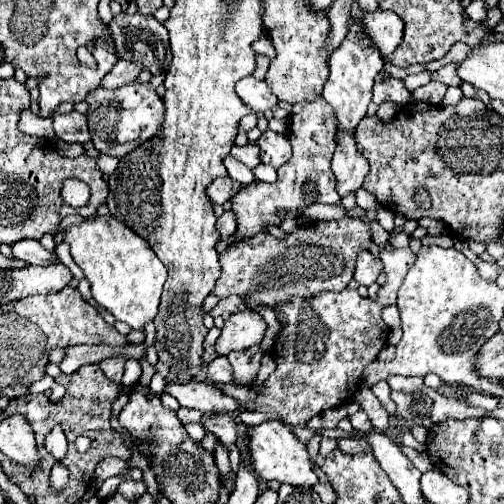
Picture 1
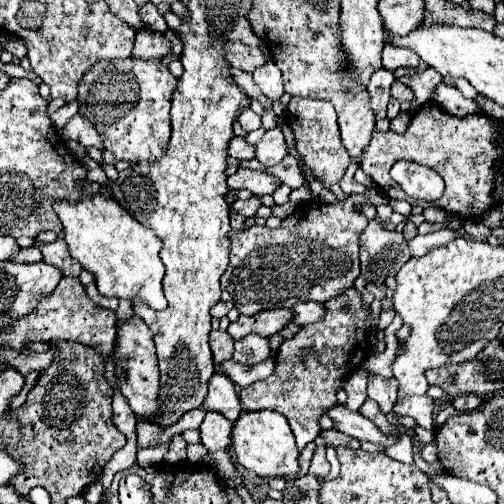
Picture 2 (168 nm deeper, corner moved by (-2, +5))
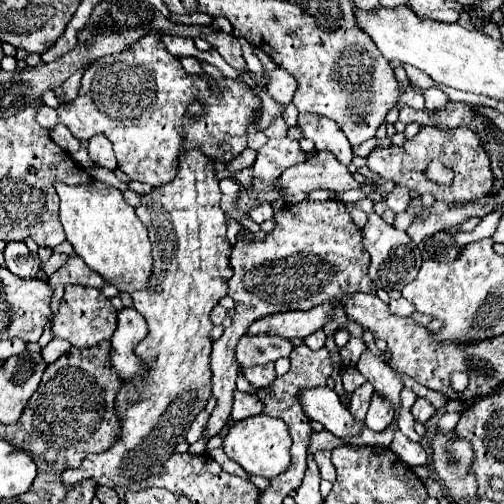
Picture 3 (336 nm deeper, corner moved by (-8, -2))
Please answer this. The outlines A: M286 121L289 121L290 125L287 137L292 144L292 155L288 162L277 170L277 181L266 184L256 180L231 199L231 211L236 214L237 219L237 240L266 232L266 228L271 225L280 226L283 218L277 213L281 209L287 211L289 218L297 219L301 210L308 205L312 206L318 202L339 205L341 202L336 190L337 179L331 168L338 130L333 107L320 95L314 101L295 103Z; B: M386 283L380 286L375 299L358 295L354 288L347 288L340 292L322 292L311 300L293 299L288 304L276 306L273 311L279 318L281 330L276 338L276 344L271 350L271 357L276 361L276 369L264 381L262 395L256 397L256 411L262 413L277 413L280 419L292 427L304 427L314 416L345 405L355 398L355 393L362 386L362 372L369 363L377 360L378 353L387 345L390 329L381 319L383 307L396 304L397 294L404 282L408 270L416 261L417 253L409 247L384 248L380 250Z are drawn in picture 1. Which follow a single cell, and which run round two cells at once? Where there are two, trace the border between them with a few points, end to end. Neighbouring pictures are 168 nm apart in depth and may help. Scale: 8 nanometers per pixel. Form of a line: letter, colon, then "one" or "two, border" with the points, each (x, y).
A: one
B: one

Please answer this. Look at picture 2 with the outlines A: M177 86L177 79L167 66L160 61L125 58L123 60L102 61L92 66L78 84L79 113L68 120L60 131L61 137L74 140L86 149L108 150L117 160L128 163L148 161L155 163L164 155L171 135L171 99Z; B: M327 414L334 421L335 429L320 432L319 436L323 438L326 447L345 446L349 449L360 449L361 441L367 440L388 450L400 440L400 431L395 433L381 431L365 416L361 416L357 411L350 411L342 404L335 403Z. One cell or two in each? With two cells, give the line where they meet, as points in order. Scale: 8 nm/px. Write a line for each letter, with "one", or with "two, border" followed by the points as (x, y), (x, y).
A: two, border (79, 113), (98, 132), (103, 148)
B: two, border (335, 429), (348, 435), (360, 441)

